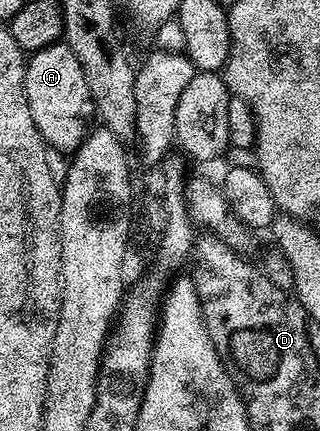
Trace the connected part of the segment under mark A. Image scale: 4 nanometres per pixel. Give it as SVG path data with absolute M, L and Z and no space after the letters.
M56 43L39 49L26 58L25 95L33 123L52 150L60 149L64 155L79 148L89 132L87 120L92 120L95 104L91 102L89 83L77 55L65 43Z

